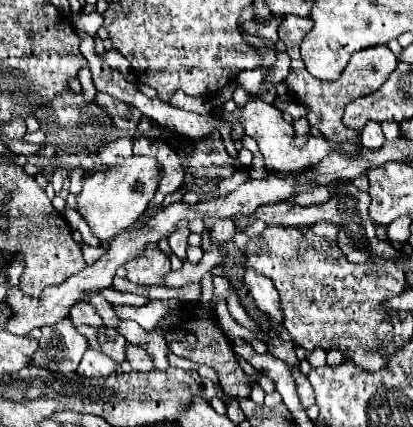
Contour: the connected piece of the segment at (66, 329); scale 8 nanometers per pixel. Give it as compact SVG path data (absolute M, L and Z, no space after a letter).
M62 319L56 325L42 327L42 337L38 339L38 351L32 355L32 363L62 375L76 373L84 351L84 337L74 329L70 319Z

